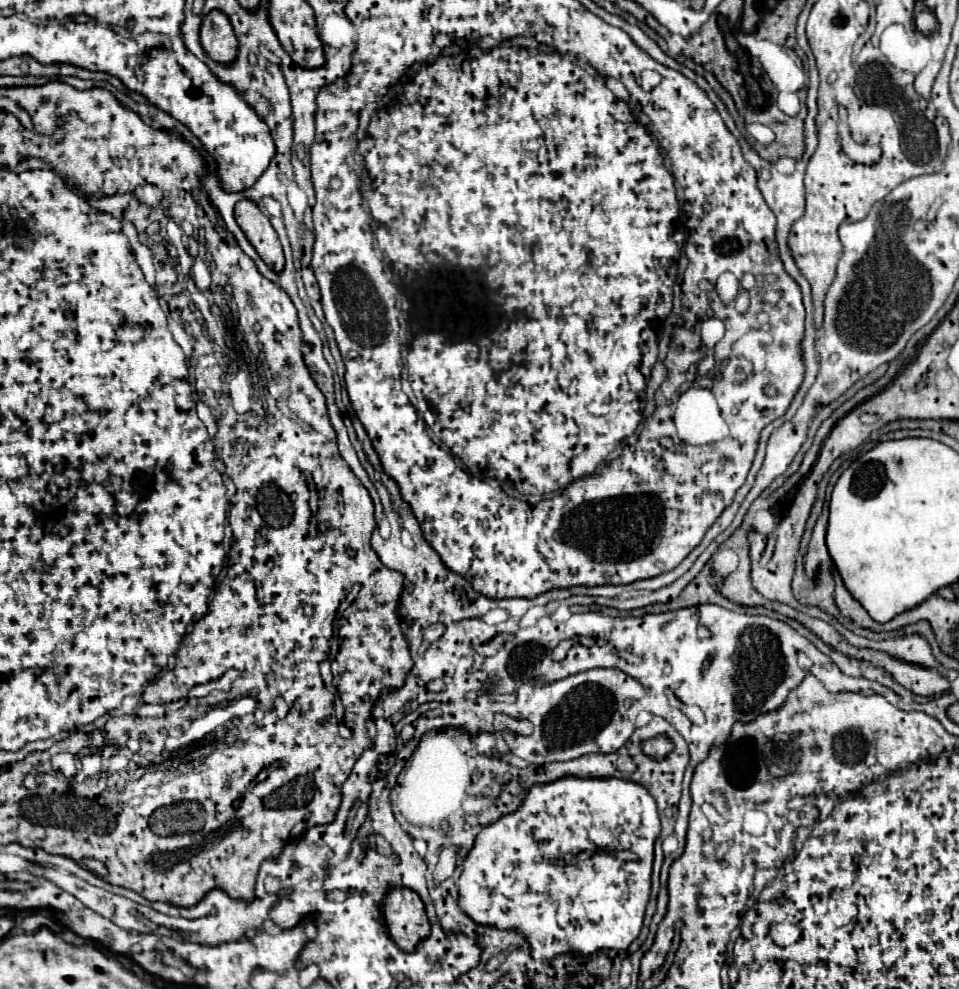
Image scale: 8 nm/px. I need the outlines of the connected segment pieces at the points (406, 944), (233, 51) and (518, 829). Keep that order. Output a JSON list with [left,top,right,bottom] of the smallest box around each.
[[383,888,429,952],[201,10,237,64],[457,778,661,960]]

